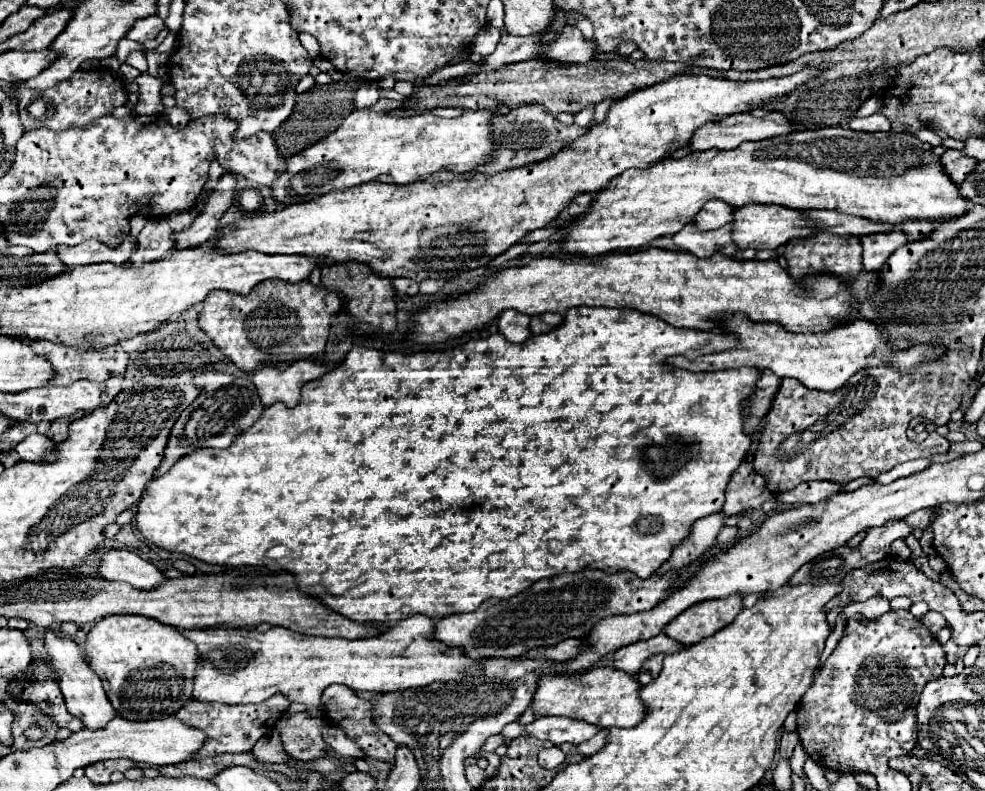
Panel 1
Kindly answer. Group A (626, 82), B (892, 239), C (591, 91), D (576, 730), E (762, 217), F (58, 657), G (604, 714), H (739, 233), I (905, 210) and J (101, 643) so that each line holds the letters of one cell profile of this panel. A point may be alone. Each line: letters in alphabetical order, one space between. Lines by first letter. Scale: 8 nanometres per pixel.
A C
B
D
E H
F
G
I
J

